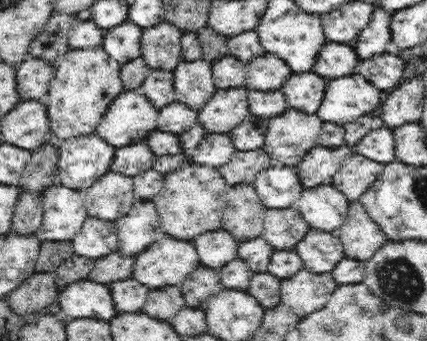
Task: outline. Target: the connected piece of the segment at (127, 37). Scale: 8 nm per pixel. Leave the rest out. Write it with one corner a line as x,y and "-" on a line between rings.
131,19
105,31
102,47
120,64
135,60
141,55
141,30

